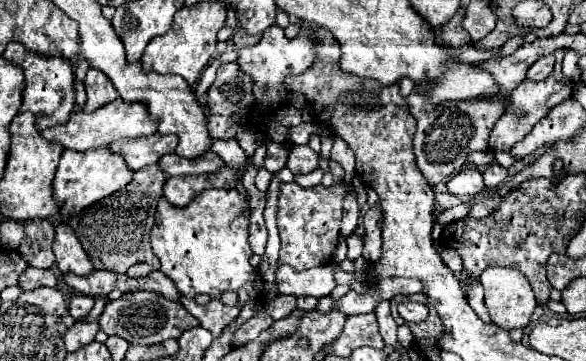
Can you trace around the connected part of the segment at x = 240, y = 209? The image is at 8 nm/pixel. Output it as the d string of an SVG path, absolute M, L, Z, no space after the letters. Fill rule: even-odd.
M206 190L202 192L198 198L194 198L194 202L190 202L184 208L178 206L170 206L170 202L166 202L166 198L160 198L158 208L156 208L156 226L152 228L152 252L158 256L158 260L162 262L162 272L166 276L170 276L174 280L174 284L178 286L178 290L182 292L182 304L188 308L188 304L192 304L194 296L200 292L210 294L210 298L214 300L214 314L206 314L206 308L194 310L190 306L192 316L196 316L200 320L200 326L210 330L216 336L220 336L222 328L228 326L240 312L242 304L246 300L258 300L264 292L262 286L258 286L258 270L250 266L250 244L248 244L248 210L246 210L246 200L236 192L236 190ZM226 290L234 290L238 294L238 304L236 306L226 306L222 304L220 296Z

